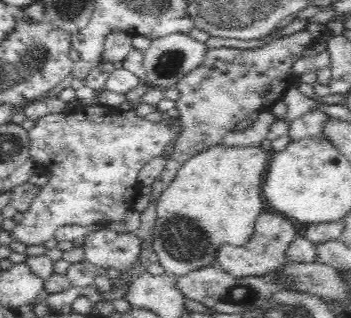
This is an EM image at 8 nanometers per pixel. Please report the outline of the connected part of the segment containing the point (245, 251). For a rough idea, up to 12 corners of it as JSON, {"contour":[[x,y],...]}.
{"contour":[[266,210],[244,245],[218,249],[216,266],[232,277],[264,276],[290,263],[300,232]]}

